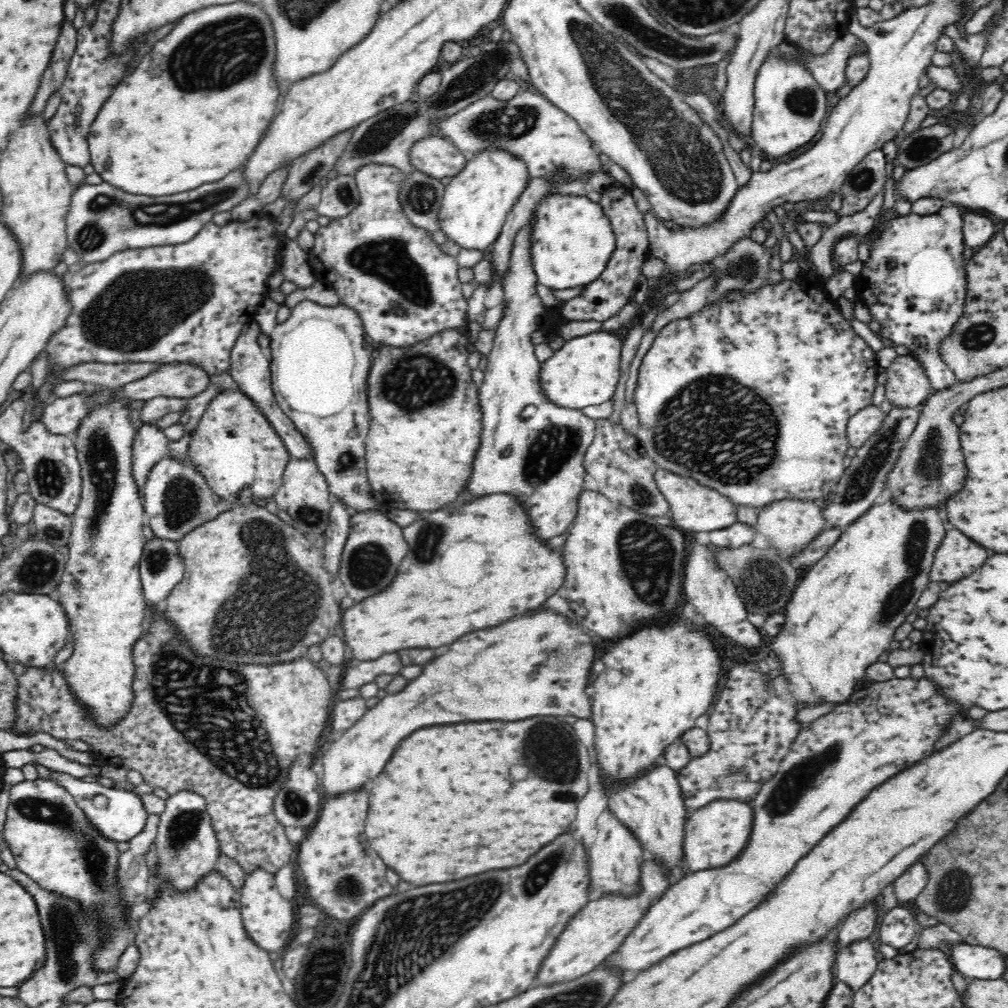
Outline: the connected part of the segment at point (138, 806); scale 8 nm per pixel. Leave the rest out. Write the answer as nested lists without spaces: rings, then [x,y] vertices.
[[[51,771],[53,784],[64,786],[66,792],[70,793],[77,802],[78,807],[84,811],[84,815],[90,820],[90,825],[100,831],[100,835],[106,836],[106,839],[118,842],[130,842],[137,837],[146,824],[148,812],[142,805],[142,799],[132,792],[124,790],[114,790],[114,788],[104,788],[104,786],[93,782],[80,782],[70,773]]]

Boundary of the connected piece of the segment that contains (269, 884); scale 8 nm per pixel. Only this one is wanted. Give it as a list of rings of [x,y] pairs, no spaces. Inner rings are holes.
[[[254,868],[253,872],[246,874],[244,884],[239,891],[241,892],[241,917],[247,936],[263,950],[281,953],[292,938],[294,908],[290,900],[281,897],[274,874],[269,874],[263,868]]]

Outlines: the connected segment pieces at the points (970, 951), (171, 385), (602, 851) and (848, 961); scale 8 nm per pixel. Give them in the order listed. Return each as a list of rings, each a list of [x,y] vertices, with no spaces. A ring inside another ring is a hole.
[[[954,942],[949,946],[950,960],[968,979],[996,980],[1004,974],[1005,956],[998,949]]]
[[[174,362],[157,366],[145,378],[125,384],[118,398],[129,398],[134,403],[159,396],[191,399],[204,392],[209,384],[210,373],[202,367],[190,362]]]
[[[609,809],[598,817],[596,840],[592,842],[589,852],[590,891],[594,890],[596,886],[600,886],[604,894],[621,892],[622,895],[631,896],[638,891],[641,863],[643,862],[641,843]]]
[[[869,939],[852,943],[836,955],[836,981],[846,983],[856,992],[870,980],[877,966],[876,948]]]

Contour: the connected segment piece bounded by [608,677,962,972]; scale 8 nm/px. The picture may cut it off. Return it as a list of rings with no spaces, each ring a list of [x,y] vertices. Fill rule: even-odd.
[[[894,677],[884,682],[874,681],[866,688],[859,688],[858,692],[853,692],[850,700],[842,703],[833,712],[808,723],[798,732],[775,775],[761,786],[754,800],[751,800],[754,815],[752,831],[749,844],[746,844],[742,854],[733,863],[726,864],[726,867],[689,872],[674,886],[668,887],[626,936],[616,954],[608,957],[608,964],[626,972],[646,971],[646,968],[666,959],[666,956],[701,943],[702,940],[732,926],[758,906],[796,863],[811,852],[815,844],[830,830],[842,823],[850,811],[870,795],[874,788],[932,754],[934,742],[946,732],[946,726],[958,712],[962,710],[950,704],[942,693],[938,693],[936,685],[930,679],[922,678],[914,682],[912,678]]]

